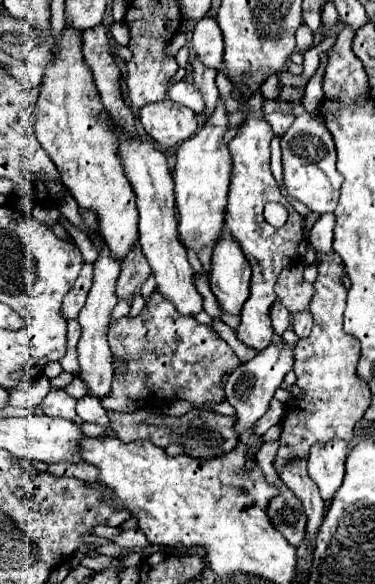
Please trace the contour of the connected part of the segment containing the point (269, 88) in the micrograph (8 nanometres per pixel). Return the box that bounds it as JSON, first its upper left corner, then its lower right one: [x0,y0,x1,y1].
[263,74,281,100]

